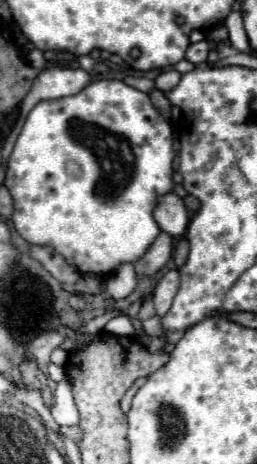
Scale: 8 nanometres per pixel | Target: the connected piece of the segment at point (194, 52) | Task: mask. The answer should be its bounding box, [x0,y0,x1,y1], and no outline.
[186,41,210,65]

